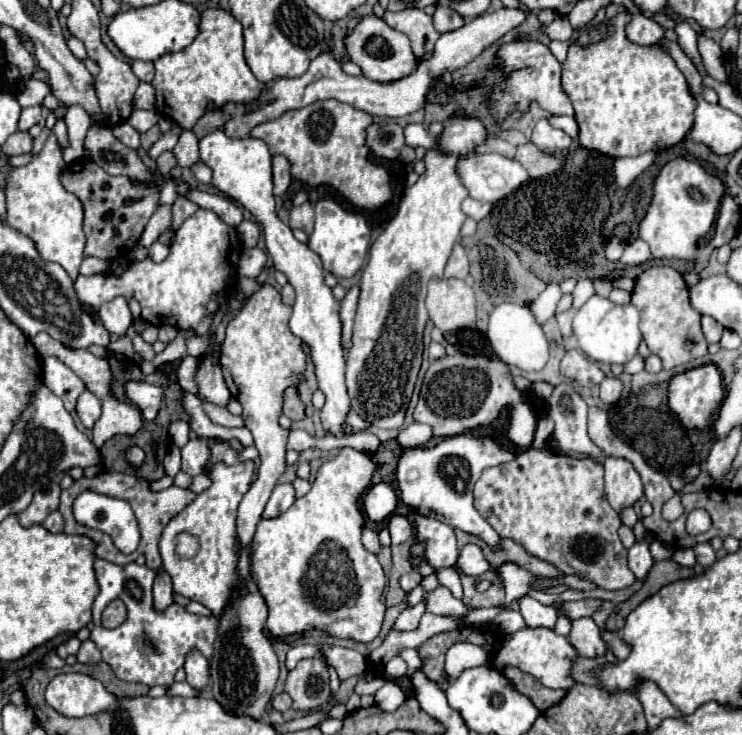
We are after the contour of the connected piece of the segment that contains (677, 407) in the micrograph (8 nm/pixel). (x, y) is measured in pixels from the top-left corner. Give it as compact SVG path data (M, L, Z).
M702 365L696 369L690 369L686 373L680 373L676 377L672 377L670 381L670 389L668 389L668 403L670 409L678 415L678 419L682 421L684 427L698 427L698 429L706 429L710 417L716 413L716 409L720 407L720 401L724 399L724 385L722 385L722 377L720 371L716 369L716 365Z

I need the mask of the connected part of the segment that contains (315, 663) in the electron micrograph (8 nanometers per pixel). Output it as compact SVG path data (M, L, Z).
M302 659L286 679L286 693L294 699L294 709L312 711L330 697L328 667L320 659Z

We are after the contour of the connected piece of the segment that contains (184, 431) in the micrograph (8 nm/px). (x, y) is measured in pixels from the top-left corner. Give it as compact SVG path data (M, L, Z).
M174 421L170 425L170 437L172 437L172 443L176 447L184 447L188 443L188 433L190 433L190 427L186 421Z

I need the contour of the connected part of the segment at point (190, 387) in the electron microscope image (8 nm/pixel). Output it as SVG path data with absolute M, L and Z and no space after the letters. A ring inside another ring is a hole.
M184 357L182 363L180 363L180 367L178 367L178 373L176 373L180 387L182 387L184 391L194 393L194 395L198 395L198 393L196 393L196 383L194 383L196 367L198 367L198 359L196 359L196 357Z

